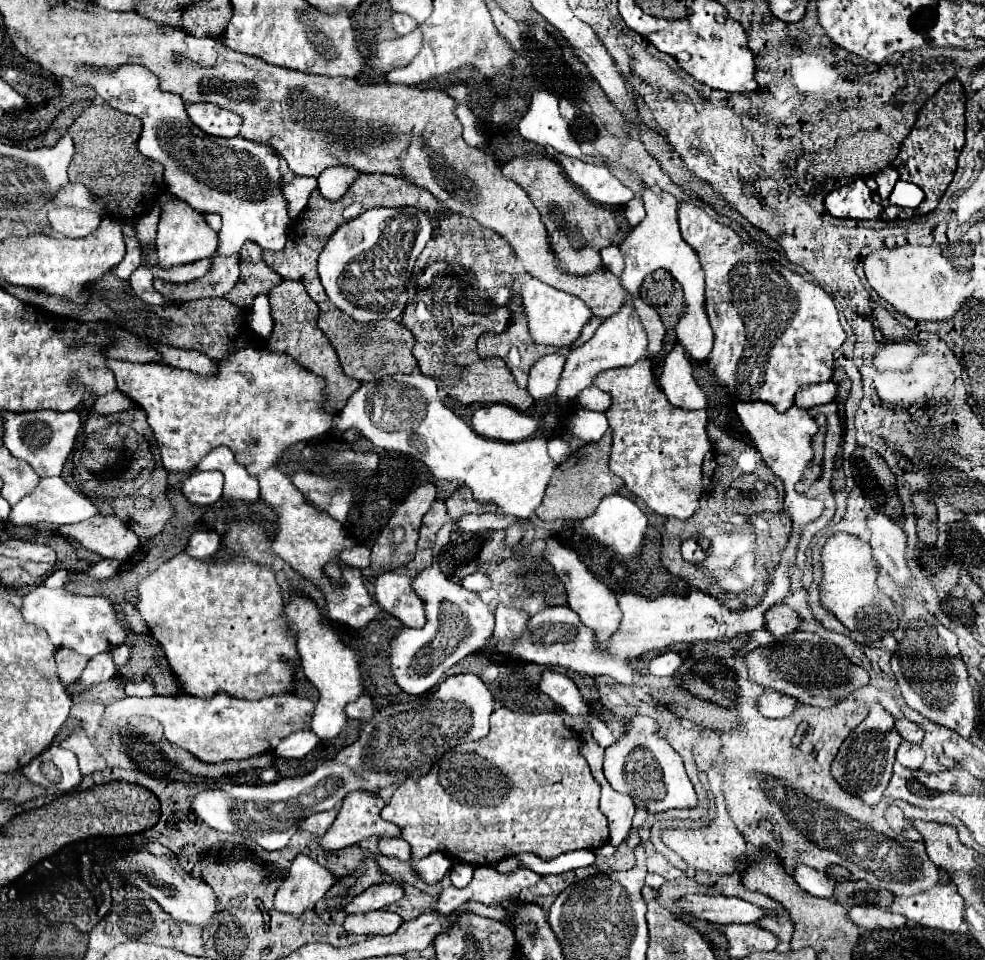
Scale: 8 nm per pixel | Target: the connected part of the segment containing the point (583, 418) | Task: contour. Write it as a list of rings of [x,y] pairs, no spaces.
[[[579,408],[571,414],[569,428],[573,436],[581,438],[583,442],[597,442],[605,434],[609,424],[603,412],[591,412],[591,410]]]

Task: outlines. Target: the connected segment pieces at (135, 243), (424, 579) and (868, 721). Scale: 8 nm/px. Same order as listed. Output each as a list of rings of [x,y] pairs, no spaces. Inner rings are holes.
[[[133,220],[121,222],[121,228],[123,228],[123,240],[127,244],[127,254],[117,266],[111,268],[111,272],[121,280],[129,280],[129,276],[133,274],[133,270],[137,270],[139,264],[139,240],[133,230]]]
[[[437,562],[431,568],[415,574],[413,588],[419,596],[423,596],[427,624],[421,630],[403,628],[389,642],[389,662],[393,678],[401,686],[401,690],[417,696],[429,692],[443,678],[443,672],[447,668],[451,668],[465,656],[483,650],[487,638],[493,632],[495,618],[489,606],[475,592],[469,592],[459,582],[449,580],[439,570]]]
[[[873,704],[871,710],[869,710],[869,716],[849,734],[849,738],[843,742],[833,766],[831,766],[831,772],[835,776],[835,780],[839,782],[839,786],[859,798],[863,798],[863,802],[867,804],[877,804],[883,790],[887,788],[889,784],[889,778],[893,774],[893,762],[895,762],[895,752],[897,752],[897,760],[905,766],[905,768],[911,768],[911,770],[917,770],[921,768],[923,760],[925,760],[925,752],[921,748],[921,744],[915,744],[915,742],[921,742],[923,740],[923,730],[907,720],[907,718],[901,718],[895,722],[895,718],[881,706],[881,704]],[[895,724],[897,724],[897,730],[895,730]],[[903,738],[907,742],[901,742]],[[901,744],[901,748],[899,748]]]

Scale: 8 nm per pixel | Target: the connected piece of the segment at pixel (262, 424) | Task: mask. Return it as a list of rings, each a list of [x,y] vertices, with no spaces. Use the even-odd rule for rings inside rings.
[[[253,346],[231,352],[229,360],[219,364],[221,372],[213,380],[161,364],[107,360],[107,368],[113,372],[117,388],[147,412],[163,466],[169,472],[193,472],[207,452],[225,444],[235,452],[239,464],[259,476],[277,462],[285,448],[325,434],[333,422],[333,416],[321,410],[325,382],[319,376],[299,368],[289,356]]]

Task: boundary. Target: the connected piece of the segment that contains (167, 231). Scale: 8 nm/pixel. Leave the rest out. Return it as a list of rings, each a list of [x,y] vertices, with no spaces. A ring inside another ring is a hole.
[[[179,200],[177,204],[165,204],[161,208],[161,220],[159,220],[159,230],[157,230],[157,266],[159,268],[173,268],[181,264],[191,264],[201,258],[211,258],[215,256],[217,248],[217,234],[201,220],[201,214],[189,208],[187,202]]]

